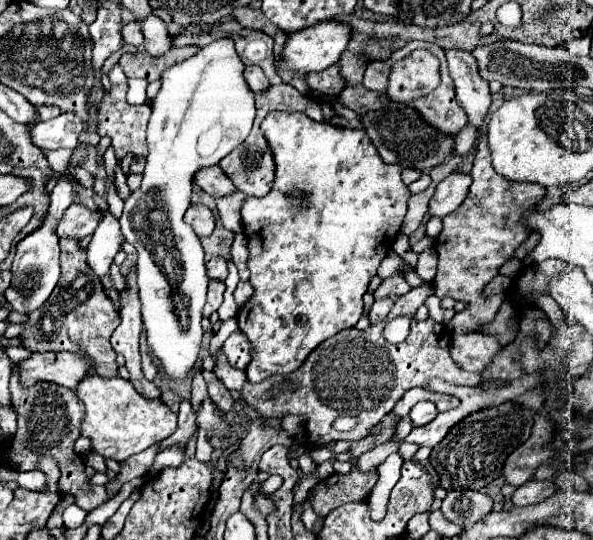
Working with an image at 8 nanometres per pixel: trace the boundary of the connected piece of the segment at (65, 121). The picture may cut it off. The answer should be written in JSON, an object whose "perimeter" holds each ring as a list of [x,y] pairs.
{"perimeter":[[[61,113],[51,121],[41,121],[31,127],[31,143],[43,151],[47,149],[75,149],[83,123],[75,113]]]}

